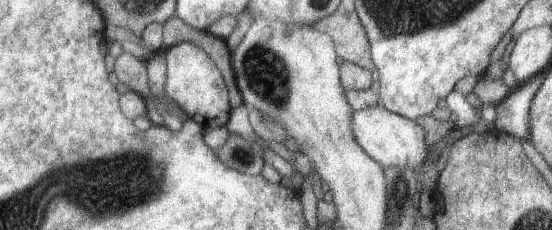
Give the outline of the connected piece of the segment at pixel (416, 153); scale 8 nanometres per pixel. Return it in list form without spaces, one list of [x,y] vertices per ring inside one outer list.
[[[383,104],[369,110],[356,111],[355,124],[357,140],[386,168],[415,168],[419,170],[429,158],[428,131],[415,119],[393,112]]]

